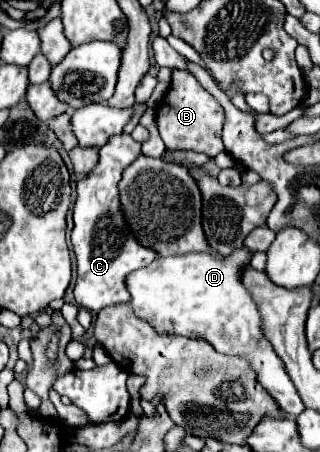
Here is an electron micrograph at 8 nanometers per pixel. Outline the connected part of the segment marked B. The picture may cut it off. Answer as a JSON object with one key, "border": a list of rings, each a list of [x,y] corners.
{"border":[[[173,70],[171,86],[165,92],[163,100],[157,106],[159,118],[159,134],[169,150],[195,150],[209,156],[215,156],[223,152],[221,142],[221,126],[223,126],[223,108],[217,104],[217,100],[201,88],[201,84],[185,70]]]}

